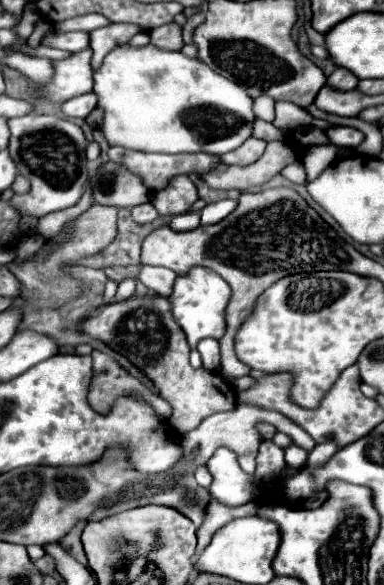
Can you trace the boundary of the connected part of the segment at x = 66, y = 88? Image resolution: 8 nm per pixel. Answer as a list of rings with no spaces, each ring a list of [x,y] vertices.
[[[86,48],[78,54],[72,54],[66,60],[54,62],[52,82],[46,86],[38,86],[38,84],[32,84],[32,86],[40,92],[40,96],[54,102],[64,102],[74,96],[86,94],[92,90],[92,84],[94,84],[90,58],[92,58],[90,48]]]

